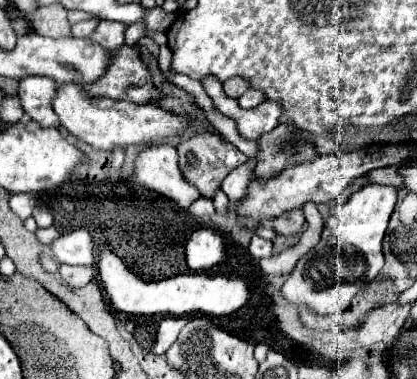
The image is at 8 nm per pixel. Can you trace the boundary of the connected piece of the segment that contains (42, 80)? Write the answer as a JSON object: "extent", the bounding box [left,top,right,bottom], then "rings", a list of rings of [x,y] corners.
{"extent":[19,76,65,132],"rings":[[[29,76],[19,84],[19,98],[29,118],[39,122],[41,126],[55,126],[57,130],[65,132],[55,118],[55,110],[51,110],[51,98],[55,98],[55,90],[55,80],[45,76]]]}

